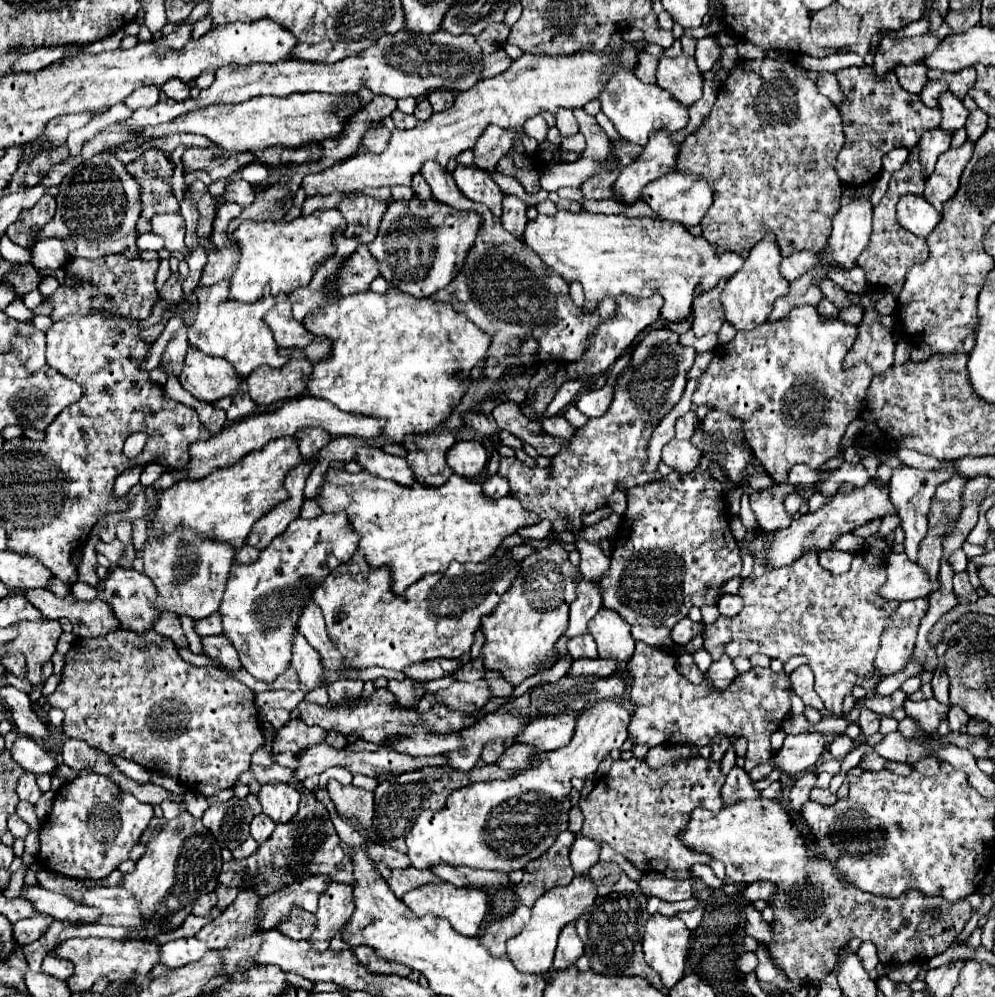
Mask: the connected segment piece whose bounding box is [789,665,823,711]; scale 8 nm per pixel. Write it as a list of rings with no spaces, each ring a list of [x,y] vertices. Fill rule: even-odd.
[[[805,665],[797,667],[789,675],[789,679],[791,679],[791,689],[803,699],[805,705],[815,707],[817,711],[823,711],[823,703],[821,703],[819,695],[813,689],[813,671],[809,671],[809,667],[805,667]]]

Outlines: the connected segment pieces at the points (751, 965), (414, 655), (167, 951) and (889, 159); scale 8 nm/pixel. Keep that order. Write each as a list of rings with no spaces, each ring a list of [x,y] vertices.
[[[743,953],[741,959],[737,961],[737,967],[739,967],[741,973],[751,973],[751,971],[755,971],[757,963],[759,961],[757,961],[757,955],[755,953]]]
[[[503,551],[493,563],[451,563],[447,573],[427,575],[425,579],[413,583],[413,587],[409,587],[409,591],[405,591],[405,595],[397,599],[395,595],[389,595],[389,575],[385,575],[385,569],[369,571],[365,559],[361,559],[361,555],[355,553],[347,563],[335,567],[327,575],[327,579],[315,589],[313,599],[317,605],[323,605],[327,635],[329,639],[333,639],[337,651],[343,655],[343,665],[347,669],[365,669],[377,665],[385,669],[403,671],[407,665],[437,657],[459,659],[463,653],[471,649],[473,633],[481,625],[481,617],[489,615],[489,611],[497,607],[501,595],[509,589],[511,579],[517,573],[519,563],[511,563],[503,571],[497,571],[497,563],[501,557]]]
[[[195,937],[177,939],[177,941],[165,943],[161,947],[161,963],[171,969],[177,969],[177,967],[199,961],[207,951],[209,951],[209,947]]]
[[[893,149],[893,151],[889,151],[889,155],[883,157],[883,171],[889,171],[889,173],[897,171],[905,163],[907,153],[909,153],[909,149]]]

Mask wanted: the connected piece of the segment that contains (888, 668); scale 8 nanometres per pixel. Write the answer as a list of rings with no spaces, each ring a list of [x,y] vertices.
[[[925,599],[905,601],[893,613],[889,631],[885,631],[881,639],[881,647],[875,659],[875,671],[879,677],[889,677],[901,673],[913,653],[915,635],[919,627],[919,619],[927,611]]]

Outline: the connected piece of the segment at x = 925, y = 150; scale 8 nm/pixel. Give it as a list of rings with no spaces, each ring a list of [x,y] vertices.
[[[935,127],[931,131],[925,131],[925,135],[919,141],[919,147],[921,147],[923,173],[925,175],[931,175],[937,157],[951,147],[951,133],[945,131],[945,129],[941,129],[941,127]]]

